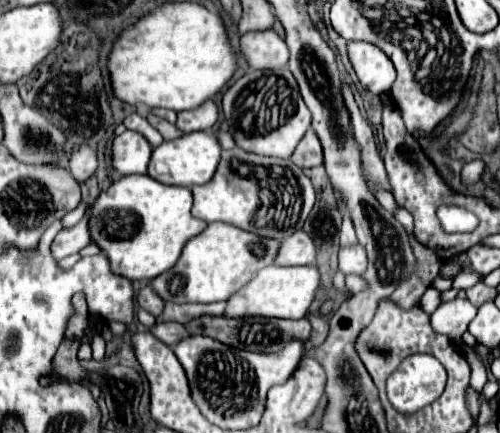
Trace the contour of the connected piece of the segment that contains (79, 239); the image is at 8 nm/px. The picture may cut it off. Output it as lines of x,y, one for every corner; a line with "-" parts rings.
84,216
74,228
62,230
54,238
54,242
52,242
52,256
56,260
62,260
64,256
76,254
76,252
80,252
84,246
88,246
92,242
88,222
90,222
90,216

